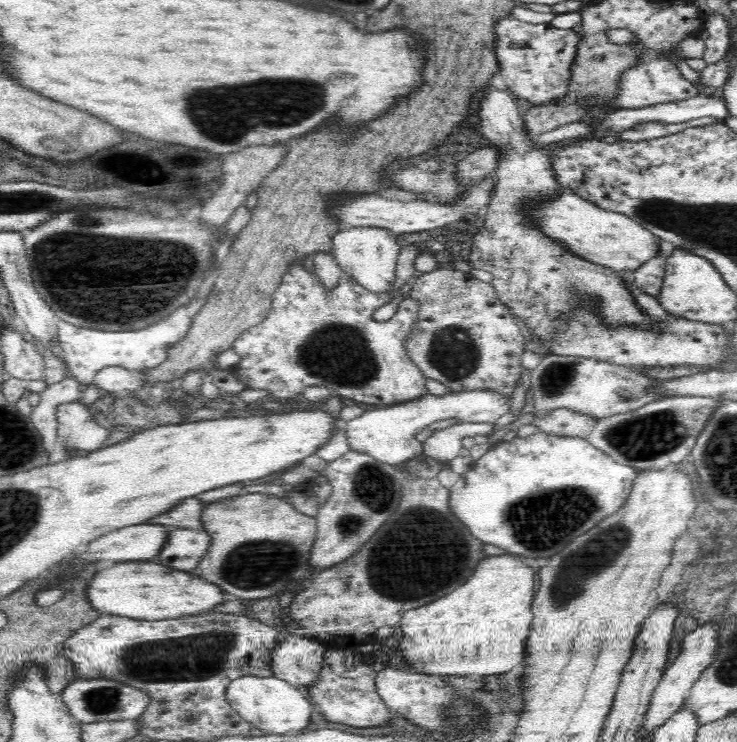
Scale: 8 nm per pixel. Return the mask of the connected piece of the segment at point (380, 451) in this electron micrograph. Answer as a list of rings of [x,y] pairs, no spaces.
[[[466,390],[464,392],[449,392],[438,396],[429,391],[426,394],[402,402],[382,407],[365,407],[362,415],[342,424],[348,444],[354,452],[365,452],[376,460],[397,466],[400,462],[410,460],[420,454],[420,442],[416,440],[418,432],[429,424],[446,419],[458,419],[464,422],[495,421],[510,410],[510,399],[493,390]]]

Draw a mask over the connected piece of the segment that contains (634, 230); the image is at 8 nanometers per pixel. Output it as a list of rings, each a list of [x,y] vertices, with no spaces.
[[[567,189],[560,190],[560,196],[552,200],[534,204],[532,208],[526,206],[526,217],[530,217],[549,239],[564,243],[570,253],[591,263],[614,269],[619,274],[630,270],[633,272],[644,262],[658,256],[662,244],[662,239],[654,236],[632,218],[598,208],[598,205]]]

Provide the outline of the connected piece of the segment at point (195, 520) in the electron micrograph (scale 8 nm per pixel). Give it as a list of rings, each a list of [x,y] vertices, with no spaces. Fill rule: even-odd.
[[[190,497],[181,500],[166,513],[156,516],[154,520],[148,520],[146,524],[164,524],[164,526],[176,526],[176,528],[192,528],[202,531],[201,514],[204,511],[205,503],[198,500],[198,497]]]

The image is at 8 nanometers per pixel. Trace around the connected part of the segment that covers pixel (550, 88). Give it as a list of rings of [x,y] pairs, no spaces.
[[[509,15],[496,22],[495,44],[499,74],[514,95],[533,103],[548,105],[561,102],[568,95],[570,70],[573,68],[578,44],[583,33],[579,30],[558,30],[549,24],[522,22]]]

